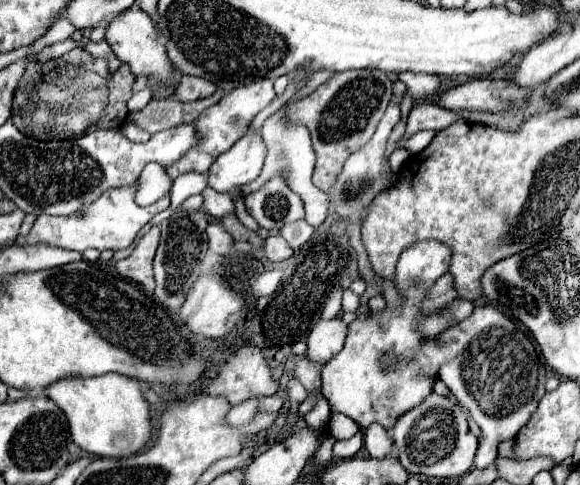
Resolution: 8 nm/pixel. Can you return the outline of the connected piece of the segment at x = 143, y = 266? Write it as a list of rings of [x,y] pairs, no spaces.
[[[152,226],[150,232],[146,232],[138,240],[132,254],[116,264],[118,274],[122,278],[128,278],[128,280],[134,280],[136,284],[140,284],[144,294],[148,294],[148,296],[152,296],[152,292],[154,292],[152,260],[154,260],[156,248],[158,248],[158,238],[160,238],[160,228]]]

